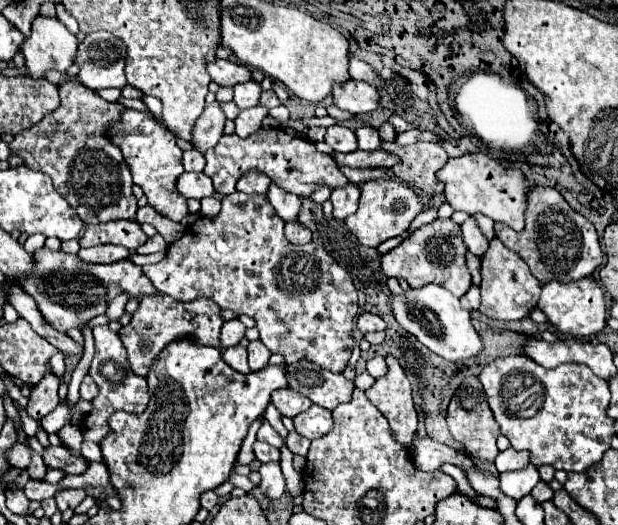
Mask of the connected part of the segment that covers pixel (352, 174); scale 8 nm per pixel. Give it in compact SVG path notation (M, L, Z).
M343 167L341 171L343 171L343 175L345 175L349 181L353 181L353 183L357 183L357 185L363 183L363 181L387 177L387 171L385 171L385 169L379 169L379 167L375 167L375 169L351 169L351 167Z

